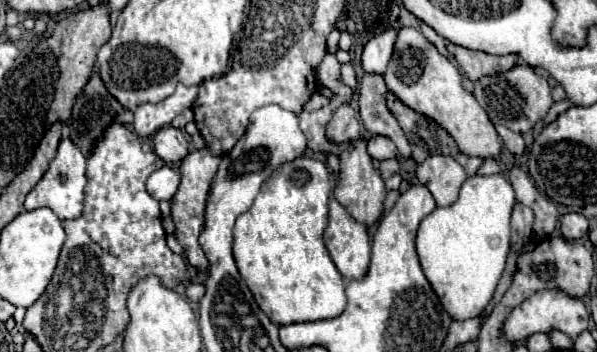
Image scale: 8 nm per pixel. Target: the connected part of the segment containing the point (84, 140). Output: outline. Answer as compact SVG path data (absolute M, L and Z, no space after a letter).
M93 70L83 92L75 98L71 112L71 142L83 152L85 158L91 156L93 148L99 144L107 128L117 122L123 106L107 92L101 76Z

